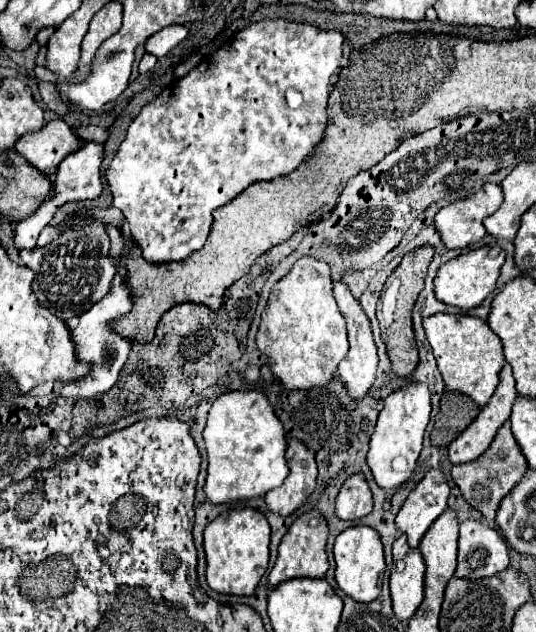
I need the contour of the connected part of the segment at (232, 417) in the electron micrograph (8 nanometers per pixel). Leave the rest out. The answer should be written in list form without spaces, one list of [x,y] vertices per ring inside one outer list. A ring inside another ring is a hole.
[[[227,391],[219,395],[209,411],[203,437],[209,459],[205,493],[211,503],[263,497],[267,491],[279,487],[289,475],[285,429],[261,391]]]

